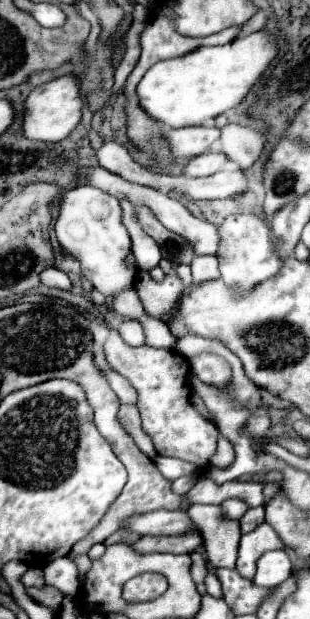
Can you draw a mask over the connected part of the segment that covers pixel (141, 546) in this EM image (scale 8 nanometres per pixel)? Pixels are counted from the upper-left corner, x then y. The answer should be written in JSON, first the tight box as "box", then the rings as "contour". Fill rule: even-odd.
{"box":[133,534,201,554],"contour":[[[197,534],[187,536],[141,536],[133,546],[135,552],[171,552],[171,554],[191,554],[201,540]]]}

